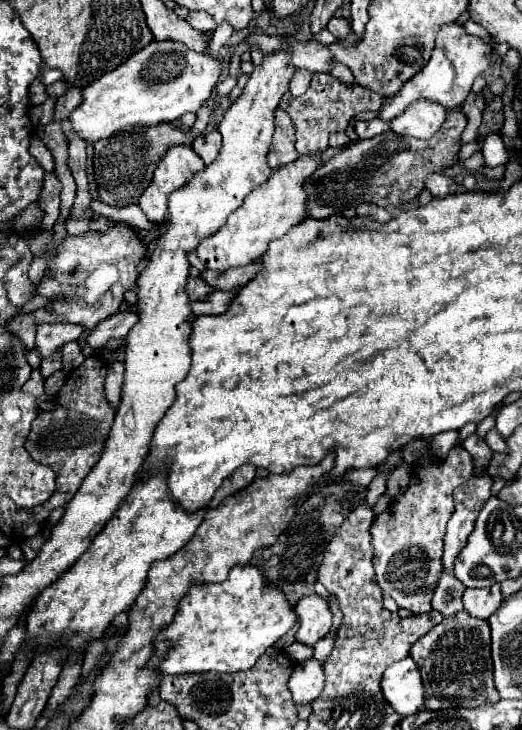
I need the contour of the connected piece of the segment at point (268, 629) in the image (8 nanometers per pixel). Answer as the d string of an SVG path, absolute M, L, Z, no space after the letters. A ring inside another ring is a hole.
M236 564L232 566L228 578L224 582L204 582L192 584L188 596L180 602L174 622L160 632L156 638L156 652L150 660L152 666L158 666L164 674L186 674L186 672L238 672L248 670L256 664L256 660L272 646L278 638L282 638L294 624L298 616L294 614L286 594L280 588L272 588L266 584L264 572L254 564ZM164 642L170 644L164 656Z

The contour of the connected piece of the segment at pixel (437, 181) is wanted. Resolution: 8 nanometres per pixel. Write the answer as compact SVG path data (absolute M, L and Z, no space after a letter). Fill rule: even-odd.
M434 174L434 176L428 176L426 188L430 190L432 196L446 196L446 194L456 192L456 182L452 178L442 176L442 174Z

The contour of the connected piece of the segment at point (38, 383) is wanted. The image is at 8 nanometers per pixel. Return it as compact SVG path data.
M32 370L32 376L30 380L22 386L22 392L26 394L32 394L36 400L44 393L44 378L40 374L40 370Z

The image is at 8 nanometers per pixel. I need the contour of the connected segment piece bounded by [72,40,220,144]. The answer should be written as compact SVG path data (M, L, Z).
M172 40L152 42L148 44L148 48L144 48L144 52L136 52L136 56L130 56L124 64L120 64L120 68L106 72L100 80L96 80L96 84L90 84L82 90L82 102L72 112L72 130L86 144L96 144L98 140L106 140L116 132L130 130L134 126L150 128L162 122L174 122L184 112L196 112L212 96L212 90L218 84L218 76L220 64L212 56L198 54L194 50L184 48L184 44Z

